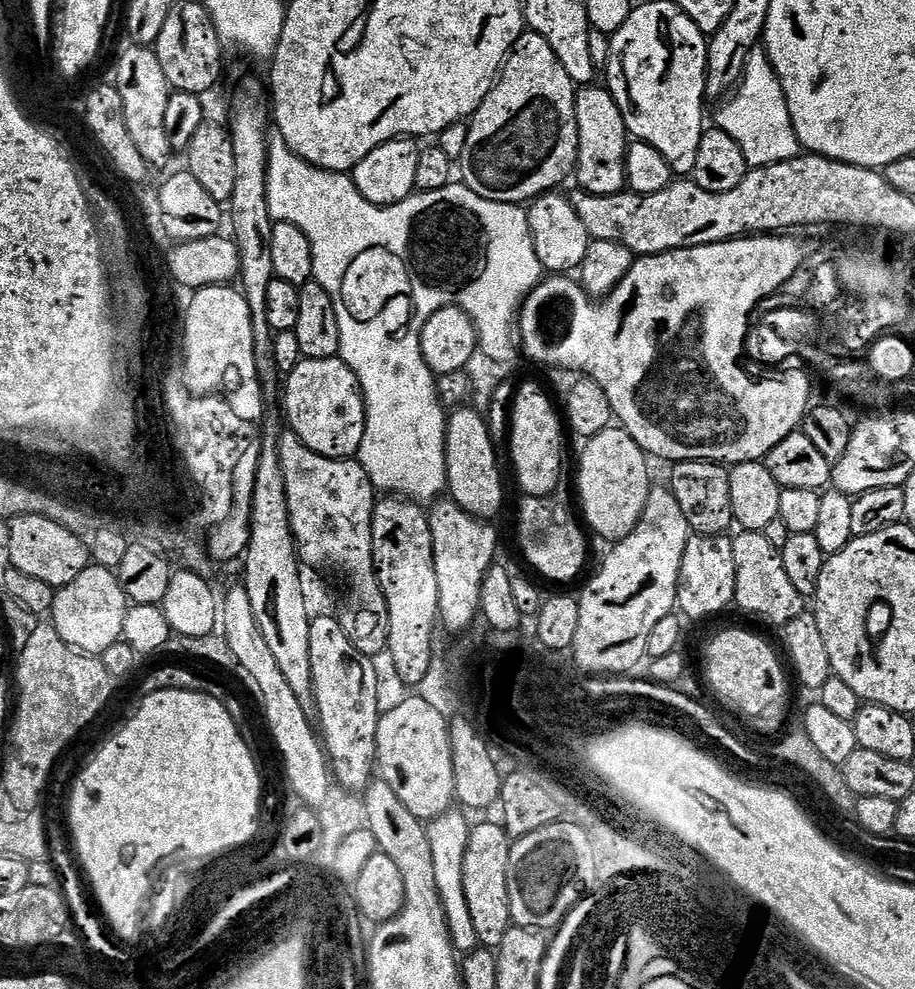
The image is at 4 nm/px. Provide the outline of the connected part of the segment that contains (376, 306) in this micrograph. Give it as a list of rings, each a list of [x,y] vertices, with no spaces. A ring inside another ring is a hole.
[[[280,142],[273,143],[268,154],[268,209],[273,221],[293,224],[306,234],[314,254],[315,283],[321,284],[334,302],[334,314],[338,318],[340,335],[339,359],[343,360],[344,365],[356,375],[356,381],[360,383],[360,392],[364,396],[364,433],[358,453],[359,464],[366,470],[373,489],[381,493],[384,491],[384,494],[395,494],[421,506],[431,505],[441,495],[439,492],[445,491],[448,482],[448,467],[444,453],[446,408],[441,404],[439,394],[435,390],[434,374],[428,369],[428,364],[420,352],[420,332],[425,322],[438,309],[457,305],[460,300],[460,288],[464,288],[464,292],[468,292],[468,288],[508,288],[508,292],[512,292],[512,288],[535,288],[540,283],[545,271],[538,262],[538,254],[534,250],[527,211],[518,204],[503,204],[478,198],[478,194],[474,194],[474,190],[467,188],[463,182],[453,182],[442,190],[433,192],[416,192],[407,196],[402,202],[392,204],[389,208],[380,208],[377,204],[366,202],[366,198],[358,194],[351,175],[315,168]]]

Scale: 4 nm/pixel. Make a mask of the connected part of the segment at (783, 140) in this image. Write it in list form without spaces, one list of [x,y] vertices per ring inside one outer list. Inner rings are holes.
[[[757,46],[750,50],[739,85],[724,106],[714,120],[715,127],[730,134],[730,138],[738,142],[738,150],[742,150],[749,169],[765,168],[801,155],[802,145],[792,125],[782,82],[763,47]]]

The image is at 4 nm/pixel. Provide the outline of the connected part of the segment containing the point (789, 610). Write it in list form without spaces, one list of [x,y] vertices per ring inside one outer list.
[[[737,531],[737,536],[731,537],[732,554],[734,558],[734,570],[736,571],[736,598],[735,607],[740,607],[742,611],[749,612],[752,616],[757,616],[760,620],[765,620],[768,624],[783,626],[790,623],[794,618],[798,618],[806,610],[806,600],[794,590],[790,583],[790,578],[786,575],[786,570],[782,567],[780,549],[770,546],[766,542],[763,532]]]

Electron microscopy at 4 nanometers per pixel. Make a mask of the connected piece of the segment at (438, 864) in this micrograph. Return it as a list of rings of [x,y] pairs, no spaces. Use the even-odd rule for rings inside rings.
[[[449,810],[443,812],[436,820],[427,825],[428,845],[432,855],[436,891],[444,908],[444,917],[448,924],[448,934],[453,949],[460,954],[467,954],[479,948],[480,943],[470,922],[469,908],[466,906],[465,892],[462,890],[462,858],[466,854],[466,842],[470,824],[464,821],[463,811]]]

